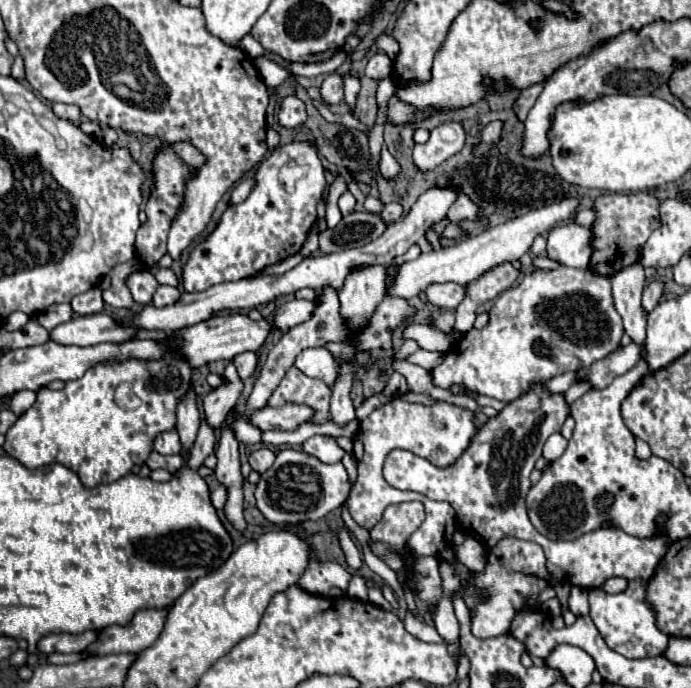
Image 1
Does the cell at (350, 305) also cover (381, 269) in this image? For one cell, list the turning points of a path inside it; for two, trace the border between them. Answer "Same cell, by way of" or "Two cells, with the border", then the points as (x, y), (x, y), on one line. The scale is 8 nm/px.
Same cell, by way of (366, 299)

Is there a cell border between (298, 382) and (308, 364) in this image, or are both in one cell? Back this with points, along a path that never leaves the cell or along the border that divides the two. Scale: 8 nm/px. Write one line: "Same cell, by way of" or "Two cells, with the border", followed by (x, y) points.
Two cells, with the border (294, 365), (303, 374), (309, 376), (309, 378), (319, 379), (331, 387)

